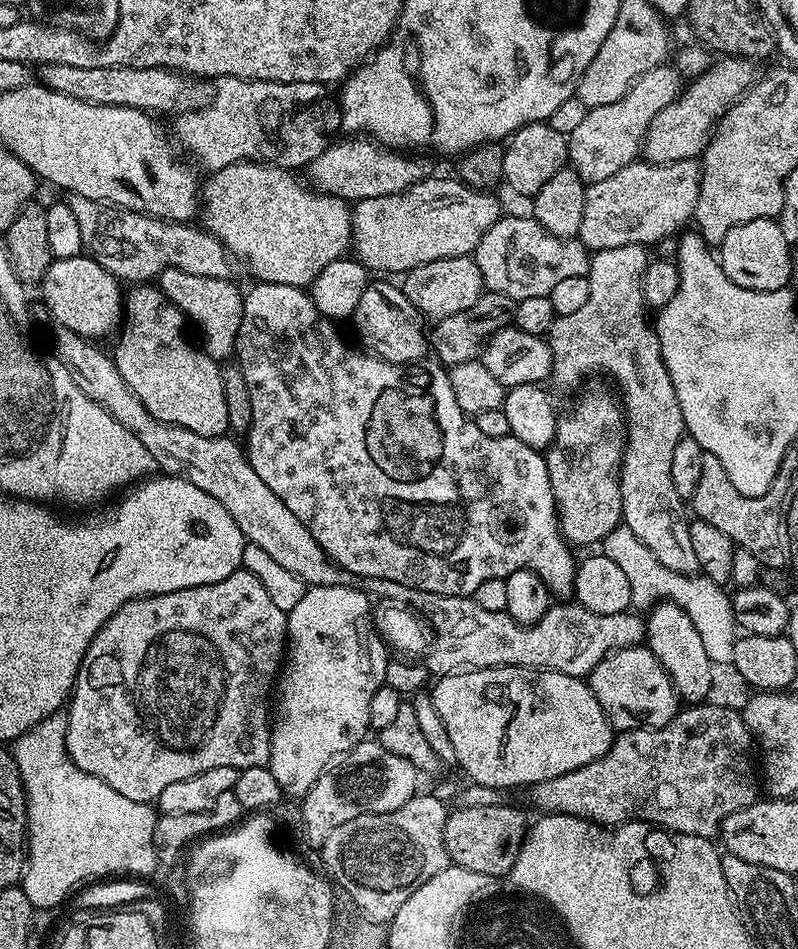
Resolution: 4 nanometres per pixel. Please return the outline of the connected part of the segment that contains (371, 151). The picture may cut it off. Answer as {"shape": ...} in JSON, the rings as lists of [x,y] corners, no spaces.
{"shape":[[[368,138],[344,139],[348,140],[340,140],[337,144],[336,141],[329,143],[328,148],[322,150],[322,154],[318,154],[318,158],[314,158],[314,162],[308,164],[306,180],[317,192],[325,192],[327,196],[338,196],[349,202],[365,200],[366,198],[382,198],[386,194],[406,190],[429,175],[428,168],[422,161],[411,160],[408,157],[411,155],[405,154],[403,151],[383,147]]]}

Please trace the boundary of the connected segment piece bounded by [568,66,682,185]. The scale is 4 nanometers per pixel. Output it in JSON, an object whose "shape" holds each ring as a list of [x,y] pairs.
{"shape":[[[672,66],[646,70],[646,74],[642,74],[642,78],[630,86],[628,93],[618,98],[618,102],[588,109],[578,130],[574,130],[568,137],[570,167],[584,179],[585,185],[602,182],[602,178],[618,174],[618,170],[633,163],[641,155],[644,135],[650,122],[654,122],[654,116],[660,110],[666,110],[666,106],[670,106],[670,102],[674,102],[681,94],[680,80],[682,81],[681,73]]]}

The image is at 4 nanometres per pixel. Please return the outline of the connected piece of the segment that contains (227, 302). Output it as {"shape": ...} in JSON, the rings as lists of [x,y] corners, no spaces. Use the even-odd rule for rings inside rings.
{"shape":[[[173,268],[162,270],[162,274],[158,277],[160,291],[179,312],[184,313],[191,327],[193,324],[200,331],[199,343],[205,354],[217,362],[224,362],[232,351],[237,351],[240,339],[244,292],[236,289],[234,285],[232,280],[201,278],[198,274],[186,274],[186,270]]]}

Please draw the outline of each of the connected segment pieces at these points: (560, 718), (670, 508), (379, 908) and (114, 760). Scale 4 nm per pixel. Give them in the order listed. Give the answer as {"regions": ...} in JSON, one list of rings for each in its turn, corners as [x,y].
{"regions":[[[[514,666],[487,668],[486,670],[474,670],[466,674],[439,677],[431,685],[430,695],[434,702],[434,707],[438,709],[438,718],[442,718],[442,726],[446,726],[446,734],[450,734],[450,742],[454,742],[454,754],[456,755],[458,768],[461,768],[469,776],[467,779],[471,783],[481,784],[487,788],[497,790],[520,788],[523,784],[531,786],[540,782],[546,782],[552,778],[558,778],[562,774],[570,774],[572,770],[578,770],[582,766],[602,758],[602,754],[606,754],[606,750],[614,739],[614,729],[608,722],[608,715],[602,710],[598,698],[594,698],[592,687],[589,686],[587,679],[571,676],[570,674],[534,668],[515,668]]],[[[631,244],[630,246],[615,247],[614,250],[602,250],[601,252],[591,253],[587,275],[590,282],[590,295],[588,295],[587,301],[575,314],[557,316],[552,324],[552,331],[550,333],[552,375],[550,380],[551,383],[556,383],[560,388],[577,387],[576,389],[579,389],[585,383],[583,380],[587,376],[608,375],[612,376],[613,382],[624,391],[624,396],[622,395],[622,407],[626,417],[626,439],[624,441],[624,462],[620,473],[620,493],[622,494],[622,510],[624,511],[622,517],[623,527],[631,530],[634,538],[638,538],[638,542],[642,542],[642,546],[646,546],[646,550],[650,550],[650,554],[654,554],[654,558],[658,558],[658,562],[662,562],[662,566],[666,566],[666,570],[674,570],[681,574],[692,574],[697,571],[697,566],[696,559],[694,558],[694,545],[690,543],[690,516],[686,511],[686,501],[680,497],[678,490],[674,490],[674,474],[671,473],[671,467],[674,463],[674,448],[678,446],[678,442],[686,433],[684,431],[684,419],[682,418],[682,406],[678,406],[678,394],[674,394],[674,382],[670,382],[670,374],[666,370],[666,362],[662,358],[660,339],[656,337],[656,330],[650,323],[650,316],[647,316],[649,313],[646,311],[644,291],[640,285],[644,272],[648,269],[650,263],[648,252],[649,249],[643,244]]],[[[417,794],[398,810],[354,818],[354,822],[338,826],[319,849],[318,853],[326,858],[323,867],[333,881],[336,879],[348,891],[348,900],[361,905],[371,919],[387,925],[414,890],[449,867],[444,837],[448,813],[438,797]]],[[[238,570],[222,582],[214,582],[206,586],[194,586],[174,590],[157,596],[141,596],[121,606],[105,624],[100,627],[100,633],[94,637],[76,676],[76,686],[72,689],[70,703],[66,708],[68,730],[66,746],[68,756],[82,771],[91,776],[102,778],[122,798],[130,798],[130,802],[152,804],[159,801],[162,790],[173,782],[182,782],[182,778],[194,778],[194,774],[202,774],[202,770],[214,770],[214,766],[234,766],[249,768],[250,766],[265,766],[270,759],[272,750],[272,720],[270,705],[274,700],[274,689],[282,665],[286,660],[286,645],[288,642],[288,618],[266,594],[266,586],[254,578],[254,574]]]]}

